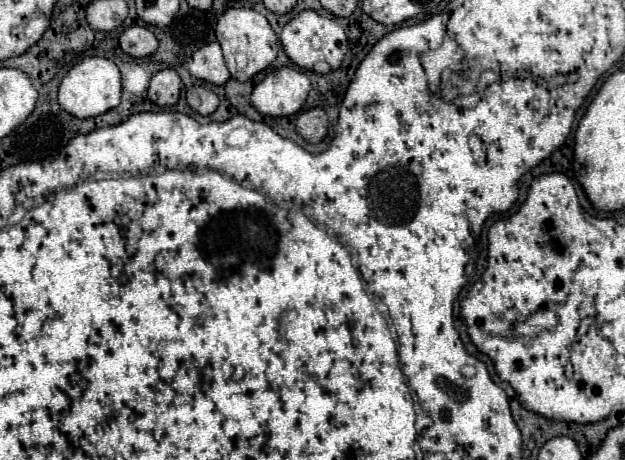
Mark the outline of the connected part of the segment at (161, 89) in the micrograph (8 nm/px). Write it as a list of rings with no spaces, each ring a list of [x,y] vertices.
[[[170,68],[156,72],[150,80],[148,98],[158,106],[174,106],[180,98],[180,76]]]

